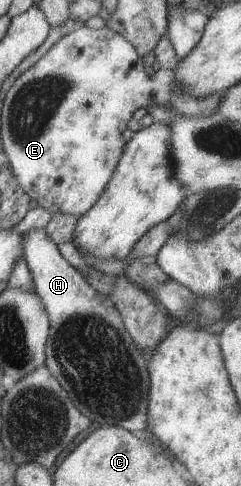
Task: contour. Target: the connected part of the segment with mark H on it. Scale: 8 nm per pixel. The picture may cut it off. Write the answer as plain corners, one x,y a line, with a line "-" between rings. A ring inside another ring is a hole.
43,228
22,234
22,256
49,320
44,366
67,392
79,413
90,422
127,431
145,429
150,385
147,363
124,328
113,302
85,281
59,253
-
107,361
115,361
115,367
109,367

